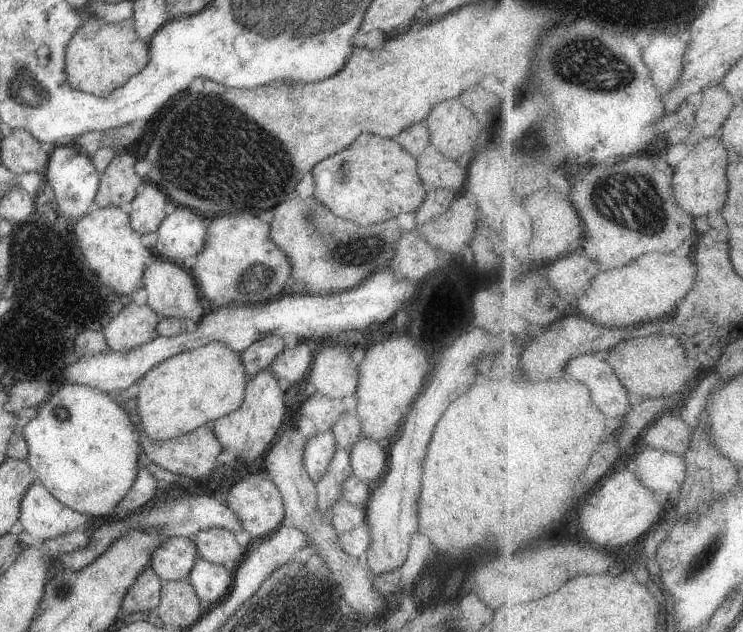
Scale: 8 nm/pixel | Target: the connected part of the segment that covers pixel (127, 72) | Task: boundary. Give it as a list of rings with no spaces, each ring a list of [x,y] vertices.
[[[96,15],[84,16],[84,24],[80,24],[66,46],[68,84],[78,91],[107,97],[136,76],[150,62],[150,52],[149,44],[140,40],[134,25],[133,18],[116,24],[104,22]]]

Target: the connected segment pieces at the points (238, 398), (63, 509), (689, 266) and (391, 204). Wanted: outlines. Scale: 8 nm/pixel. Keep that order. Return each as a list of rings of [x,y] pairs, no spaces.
[[[222,342],[208,343],[164,360],[137,382],[135,398],[144,434],[152,440],[170,440],[236,412],[244,402],[248,379],[240,352]]]
[[[35,474],[32,478],[34,482],[20,502],[19,521],[23,530],[39,542],[81,530],[90,518],[58,502]]]
[[[652,252],[636,260],[636,264],[630,264],[630,268],[624,266],[600,271],[592,288],[579,295],[575,304],[588,318],[612,328],[638,326],[660,319],[671,320],[680,303],[696,288],[698,279],[699,265],[689,256]]]
[[[364,134],[358,136],[356,142],[346,148],[344,152],[338,152],[326,160],[322,160],[320,164],[316,164],[312,168],[314,174],[314,198],[320,200],[322,204],[326,204],[328,208],[332,208],[332,212],[344,220],[352,220],[358,226],[370,226],[370,224],[378,224],[385,220],[396,219],[401,212],[415,212],[422,206],[426,190],[424,184],[418,177],[418,166],[415,159],[409,152],[404,152],[394,140],[384,140],[380,136],[372,136],[372,134]]]

